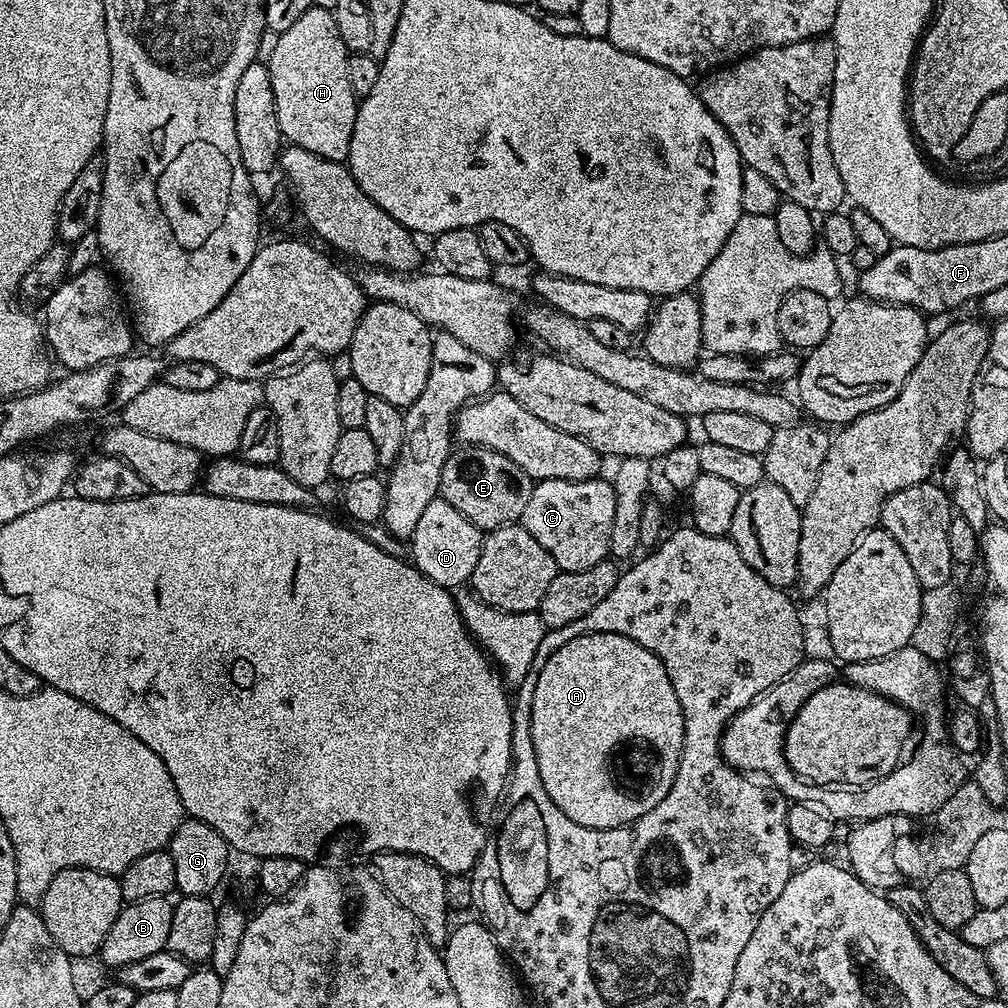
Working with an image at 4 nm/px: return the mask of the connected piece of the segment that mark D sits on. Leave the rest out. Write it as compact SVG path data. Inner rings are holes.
M437 498L430 502L430 506L426 506L422 518L418 518L418 526L414 526L414 534L410 537L410 560L423 576L430 578L430 582L456 590L471 581L474 566L478 566L478 554L483 541L481 529L476 528L474 522L458 514L458 510L450 506L450 502Z

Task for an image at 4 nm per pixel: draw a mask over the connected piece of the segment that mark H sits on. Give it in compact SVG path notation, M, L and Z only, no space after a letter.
M308 8L306 14L302 14L294 26L290 26L290 30L279 33L267 66L270 82L274 86L274 106L280 135L289 145L310 150L310 154L318 154L327 160L347 161L358 107L358 98L350 90L350 82L346 78L349 55L350 50L344 45L335 15L327 8Z

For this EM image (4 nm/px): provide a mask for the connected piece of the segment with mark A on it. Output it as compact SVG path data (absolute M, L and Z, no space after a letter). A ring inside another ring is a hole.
M587 632L578 638L570 638L570 642L566 642L566 646L554 650L554 654L550 654L550 658L546 658L546 666L542 666L542 670L535 673L535 678L530 734L534 738L534 754L538 758L538 774L542 778L542 786L546 788L546 794L550 794L554 806L558 806L558 810L562 810L562 814L566 814L566 818L570 818L570 822L578 822L578 826L587 828L631 826L638 818L642 818L642 814L654 810L654 806L658 806L658 802L662 802L662 798L666 798L666 794L674 782L684 745L682 706L678 702L678 694L674 694L674 686L660 659L638 642L634 642L622 634Z

